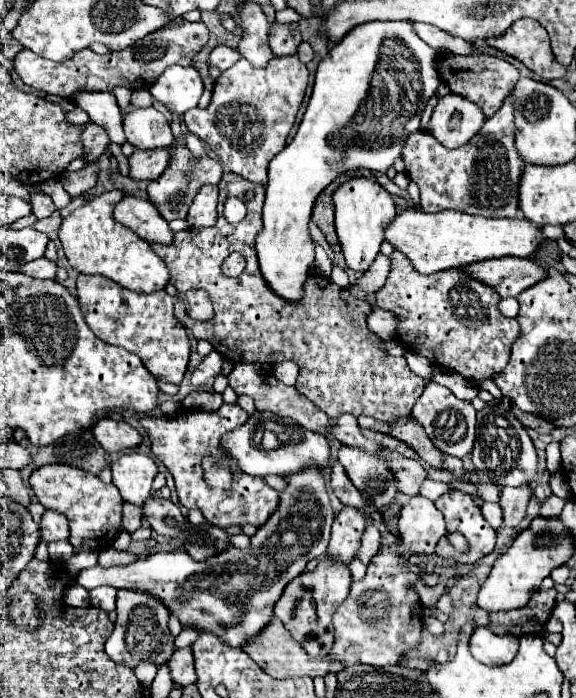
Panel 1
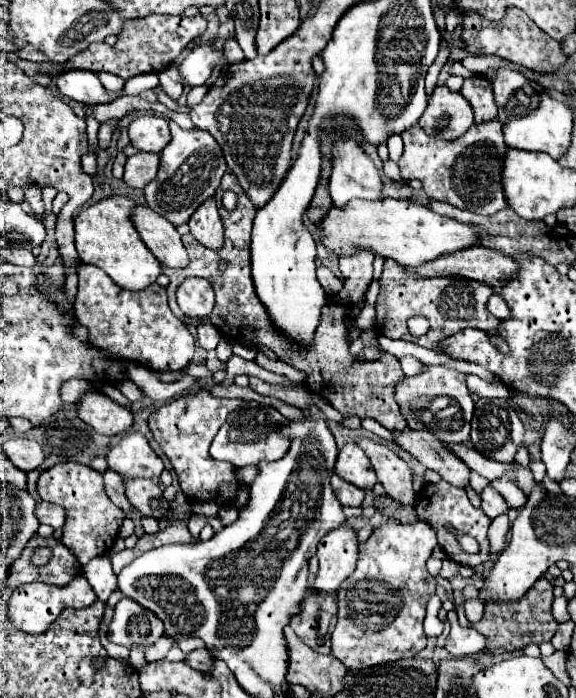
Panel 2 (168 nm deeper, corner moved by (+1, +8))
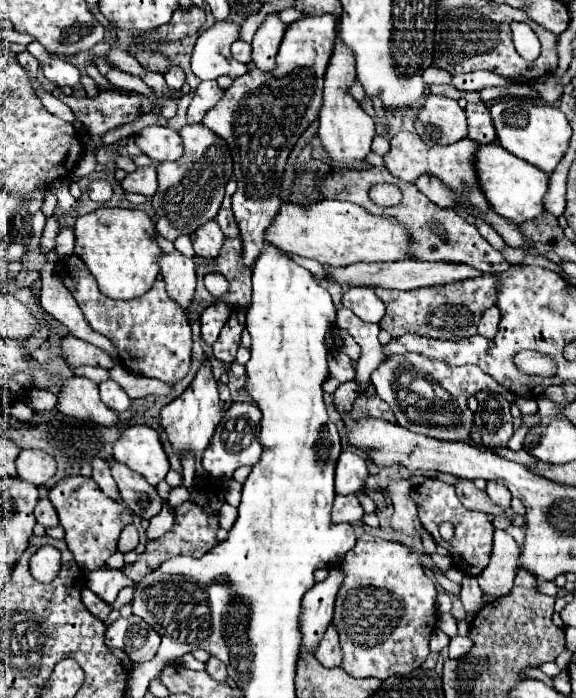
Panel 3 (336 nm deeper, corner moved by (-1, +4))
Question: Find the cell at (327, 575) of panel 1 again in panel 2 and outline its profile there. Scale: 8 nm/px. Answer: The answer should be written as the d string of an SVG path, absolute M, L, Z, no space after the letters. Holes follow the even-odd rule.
M307 589L299 613L291 617L291 629L317 653L331 653L331 633L337 623L337 595Z

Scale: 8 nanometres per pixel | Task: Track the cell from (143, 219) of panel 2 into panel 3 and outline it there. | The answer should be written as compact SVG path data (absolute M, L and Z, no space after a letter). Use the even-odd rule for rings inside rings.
M179 251L163 253L159 259L161 275L167 283L167 293L177 305L189 309L195 295L195 263Z

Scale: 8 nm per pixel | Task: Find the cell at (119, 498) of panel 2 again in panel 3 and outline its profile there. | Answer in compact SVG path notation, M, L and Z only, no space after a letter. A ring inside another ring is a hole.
M93 459L91 461L91 467L93 467L93 473L91 473L91 479L99 485L99 489L111 497L111 499L119 499L119 489L111 477L111 471L107 467L107 461L105 459Z

